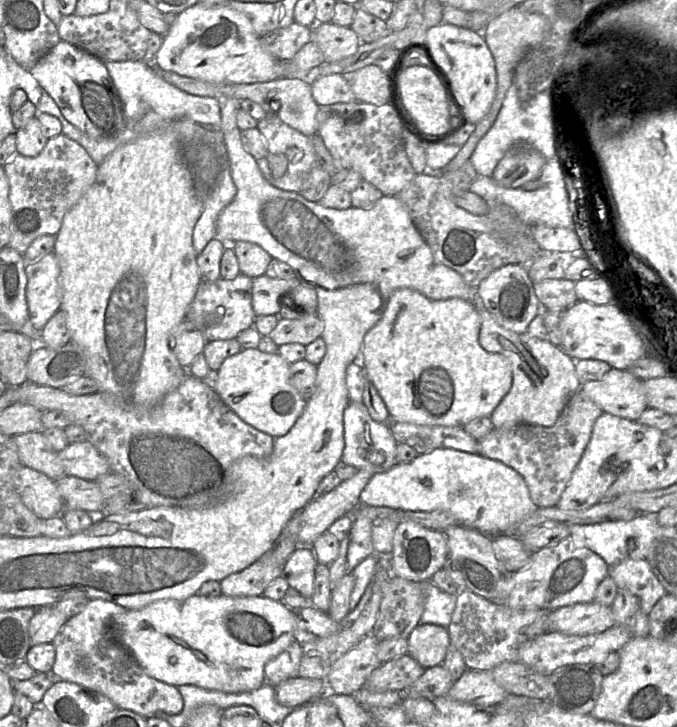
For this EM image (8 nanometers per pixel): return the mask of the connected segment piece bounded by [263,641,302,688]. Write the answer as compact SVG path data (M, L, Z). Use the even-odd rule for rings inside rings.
M293 641L288 648L264 666L264 684L276 687L282 682L295 678L302 658L302 648Z

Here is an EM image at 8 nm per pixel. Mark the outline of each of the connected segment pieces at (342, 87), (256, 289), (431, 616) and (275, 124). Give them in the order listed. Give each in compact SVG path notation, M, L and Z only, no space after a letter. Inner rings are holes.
M332 74L321 77L311 84L312 96L319 106L356 102L346 76Z
M262 275L253 278L252 308L256 315L278 315L280 298L300 284L295 276L289 279L270 278Z
M430 580L421 583L424 583L425 604L420 622L447 628L452 619L457 596L443 592Z
M268 112L265 118L258 121L257 129L266 141L266 155L256 160L262 175L270 184L281 190L299 193L307 174L317 163L311 138L280 121L273 112ZM298 151L301 151L301 159L294 162L293 156Z

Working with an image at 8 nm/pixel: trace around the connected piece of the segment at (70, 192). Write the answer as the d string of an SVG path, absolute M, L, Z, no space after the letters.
M64 134L49 138L36 157L16 154L3 166L9 183L12 211L8 246L24 256L29 245L39 236L55 236L64 215L94 183L98 165L87 151Z

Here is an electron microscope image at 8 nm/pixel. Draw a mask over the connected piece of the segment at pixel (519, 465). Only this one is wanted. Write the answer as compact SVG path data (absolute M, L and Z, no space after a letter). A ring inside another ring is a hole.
M579 389L570 397L553 425L518 424L506 430L494 429L479 441L479 454L498 460L521 474L531 500L538 508L556 507L602 413L602 409Z

